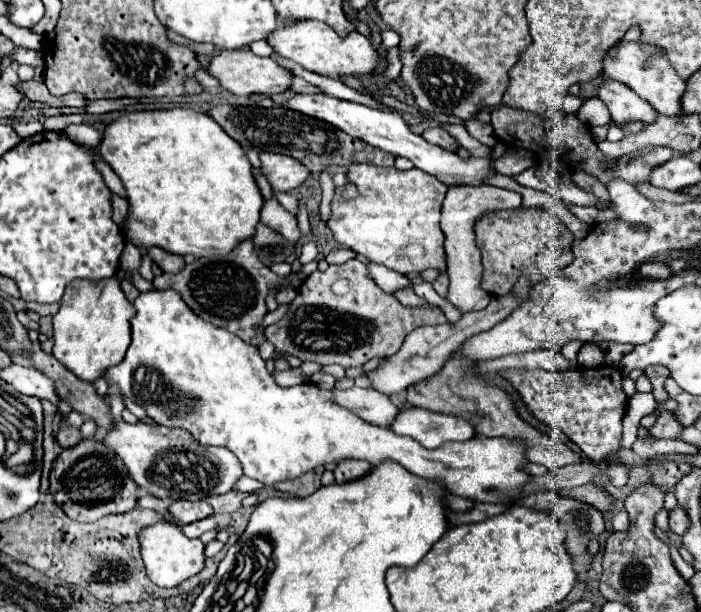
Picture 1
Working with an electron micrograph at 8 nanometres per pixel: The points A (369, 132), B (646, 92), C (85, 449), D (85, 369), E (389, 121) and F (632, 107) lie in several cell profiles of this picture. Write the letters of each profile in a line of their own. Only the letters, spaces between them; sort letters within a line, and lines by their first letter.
A E
B
C
D
F

